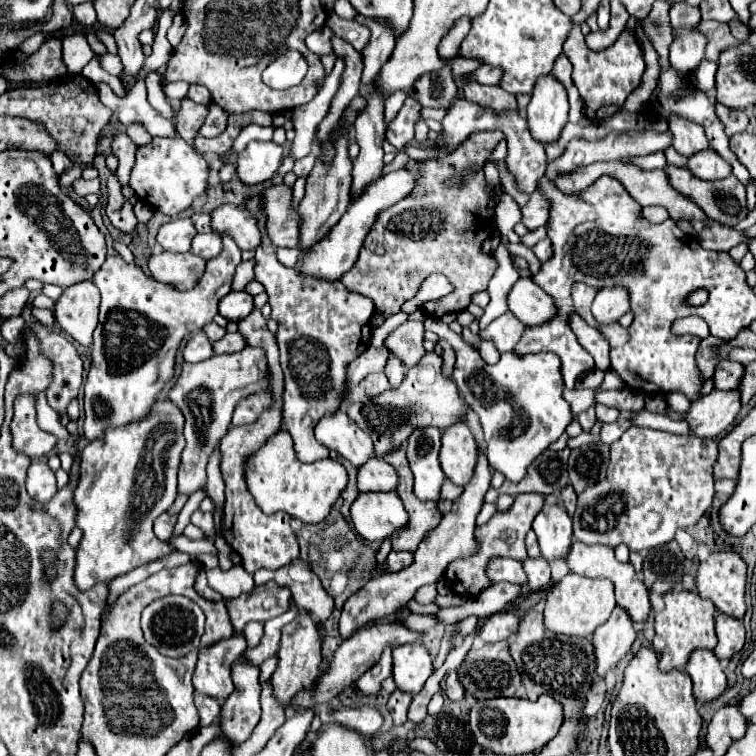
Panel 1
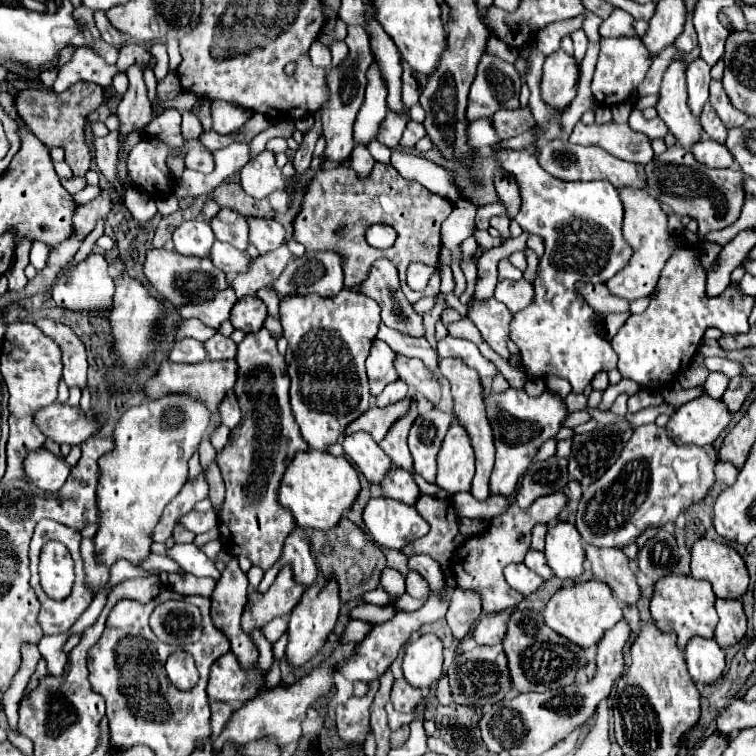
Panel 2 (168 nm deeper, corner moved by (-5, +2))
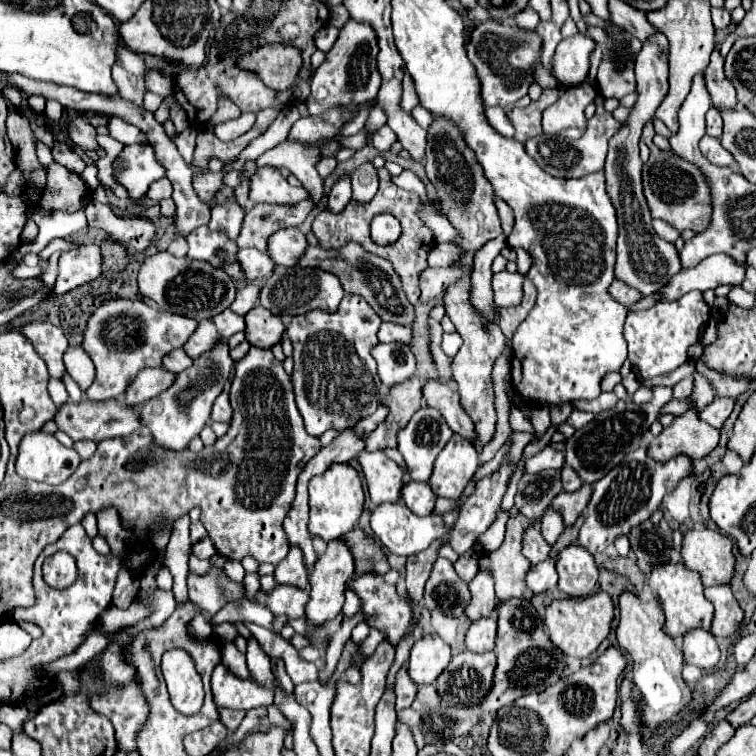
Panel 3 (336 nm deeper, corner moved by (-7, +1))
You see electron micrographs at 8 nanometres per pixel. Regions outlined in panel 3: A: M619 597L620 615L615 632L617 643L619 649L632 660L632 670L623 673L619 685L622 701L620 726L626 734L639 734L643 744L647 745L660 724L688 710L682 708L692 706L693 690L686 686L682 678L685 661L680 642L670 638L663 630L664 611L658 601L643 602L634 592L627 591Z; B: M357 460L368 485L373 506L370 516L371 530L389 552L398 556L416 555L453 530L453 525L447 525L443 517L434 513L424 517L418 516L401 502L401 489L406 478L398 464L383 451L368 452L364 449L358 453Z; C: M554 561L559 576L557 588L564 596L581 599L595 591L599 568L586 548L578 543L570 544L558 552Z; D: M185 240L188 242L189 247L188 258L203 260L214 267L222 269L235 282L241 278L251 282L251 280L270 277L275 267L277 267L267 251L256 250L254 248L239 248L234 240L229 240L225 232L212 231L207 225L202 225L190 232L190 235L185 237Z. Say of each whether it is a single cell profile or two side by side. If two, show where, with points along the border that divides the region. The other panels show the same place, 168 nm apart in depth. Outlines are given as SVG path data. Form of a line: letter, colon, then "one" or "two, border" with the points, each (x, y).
A: one
B: two, border (400, 501), (383, 502), (373, 506)
C: one
D: two, border (239, 248), (236, 251), (236, 260), (243, 277)

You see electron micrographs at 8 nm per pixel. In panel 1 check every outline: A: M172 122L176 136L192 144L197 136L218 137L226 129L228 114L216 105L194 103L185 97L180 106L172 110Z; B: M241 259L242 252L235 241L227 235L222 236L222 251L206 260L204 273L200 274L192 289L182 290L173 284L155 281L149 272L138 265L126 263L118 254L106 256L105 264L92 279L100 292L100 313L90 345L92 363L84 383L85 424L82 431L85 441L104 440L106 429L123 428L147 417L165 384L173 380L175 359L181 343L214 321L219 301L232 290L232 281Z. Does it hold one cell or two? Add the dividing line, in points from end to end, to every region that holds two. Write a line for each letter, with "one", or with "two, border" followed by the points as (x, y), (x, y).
A: two, border (210, 104), (206, 117), (198, 128), (198, 135)
B: one

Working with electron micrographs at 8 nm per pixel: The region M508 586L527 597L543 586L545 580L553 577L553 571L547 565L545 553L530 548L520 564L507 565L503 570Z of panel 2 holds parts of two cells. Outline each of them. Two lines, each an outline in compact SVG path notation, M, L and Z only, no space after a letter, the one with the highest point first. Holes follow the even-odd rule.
M530 548L530 550L527 551L523 563L528 569L544 578L544 580L553 577L553 571L550 569L550 566L547 565L545 553L538 551L537 548Z
M523 562L507 565L503 574L508 586L521 593L524 598L536 592L545 582L544 578L528 569Z

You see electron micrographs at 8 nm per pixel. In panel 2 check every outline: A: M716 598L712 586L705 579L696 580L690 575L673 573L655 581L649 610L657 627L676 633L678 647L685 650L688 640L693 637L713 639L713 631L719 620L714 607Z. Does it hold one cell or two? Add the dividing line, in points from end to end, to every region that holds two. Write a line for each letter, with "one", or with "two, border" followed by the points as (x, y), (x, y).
A: one

